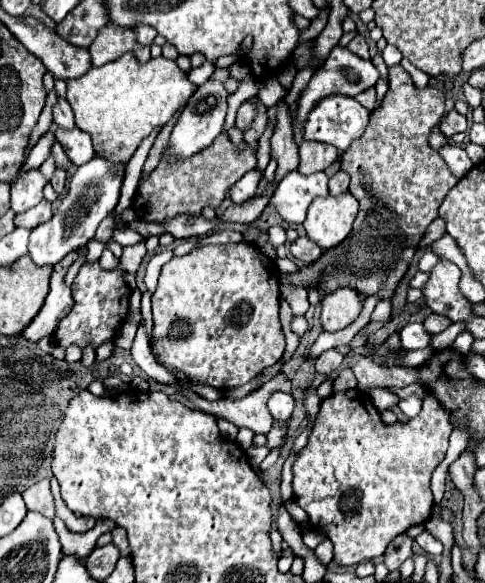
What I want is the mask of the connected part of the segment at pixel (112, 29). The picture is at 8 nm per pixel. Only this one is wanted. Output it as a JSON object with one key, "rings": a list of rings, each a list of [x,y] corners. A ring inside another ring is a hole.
{"rings":[[[111,23],[107,27],[99,29],[99,35],[95,37],[93,45],[89,47],[91,61],[93,61],[95,67],[101,67],[109,61],[115,61],[127,51],[135,53],[141,63],[151,59],[149,47],[137,43],[135,31],[131,27],[117,27],[117,25],[111,25]]]}

